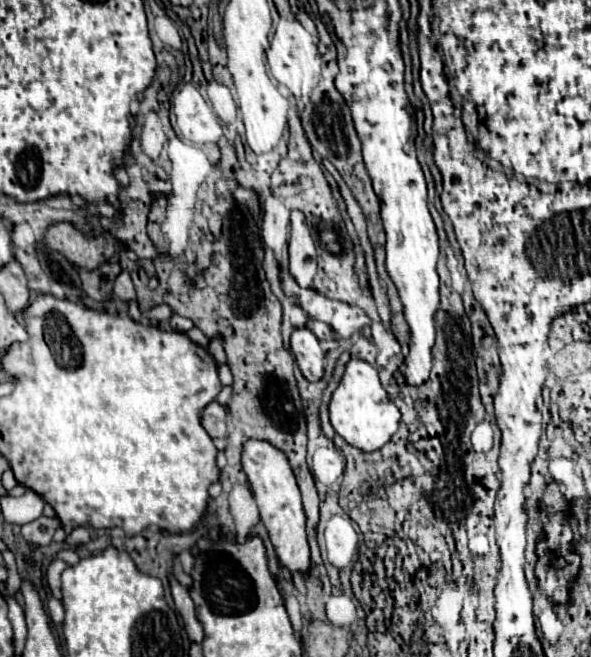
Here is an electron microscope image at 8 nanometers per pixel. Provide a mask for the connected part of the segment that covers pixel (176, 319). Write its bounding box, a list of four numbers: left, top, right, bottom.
[171,314,193,332]

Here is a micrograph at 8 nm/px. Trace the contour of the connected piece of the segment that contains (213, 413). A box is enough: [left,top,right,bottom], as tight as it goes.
[201,402,227,438]

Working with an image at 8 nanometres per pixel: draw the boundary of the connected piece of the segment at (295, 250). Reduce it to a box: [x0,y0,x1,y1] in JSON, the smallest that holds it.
[289,210,317,288]

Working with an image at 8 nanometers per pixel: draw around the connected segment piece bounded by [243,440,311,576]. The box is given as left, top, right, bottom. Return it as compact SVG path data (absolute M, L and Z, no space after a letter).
M249 440L243 448L243 470L249 478L255 502L261 512L261 522L265 524L279 564L293 574L307 574L311 566L309 544L305 534L305 512L301 504L299 486L295 482L293 470L289 468L287 456L263 440Z

